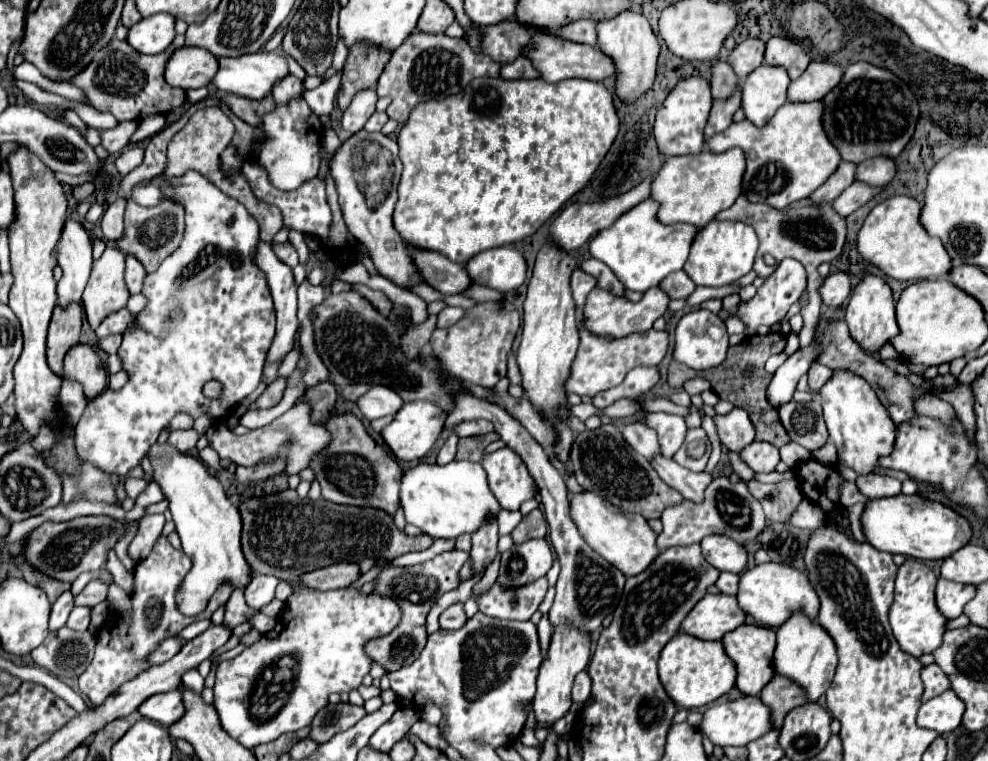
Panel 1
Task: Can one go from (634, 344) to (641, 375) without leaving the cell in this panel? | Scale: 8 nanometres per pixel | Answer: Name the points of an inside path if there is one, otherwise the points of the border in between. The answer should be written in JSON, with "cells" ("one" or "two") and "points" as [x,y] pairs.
{"cells":"two","points":[[591,398],[619,386],[625,380],[628,372],[636,366],[658,365]]}

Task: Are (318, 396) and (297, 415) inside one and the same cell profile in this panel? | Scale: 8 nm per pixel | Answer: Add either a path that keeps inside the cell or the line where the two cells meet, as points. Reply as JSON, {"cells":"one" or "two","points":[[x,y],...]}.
{"cells":"two","points":[[302,400],[308,401],[309,405],[312,407],[311,421],[314,424],[319,424],[323,425],[323,427],[326,427],[331,432],[332,438]]}

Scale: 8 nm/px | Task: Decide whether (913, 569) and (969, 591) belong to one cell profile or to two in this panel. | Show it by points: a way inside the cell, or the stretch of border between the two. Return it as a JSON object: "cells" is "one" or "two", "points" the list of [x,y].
{"cells":"two","points":[[939,578],[935,589],[936,604],[938,605],[940,612],[942,612],[944,616],[947,616],[949,620]]}

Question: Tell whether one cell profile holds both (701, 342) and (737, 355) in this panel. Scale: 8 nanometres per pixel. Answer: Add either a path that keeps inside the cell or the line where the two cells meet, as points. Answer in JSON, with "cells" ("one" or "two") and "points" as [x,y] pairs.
{"cells":"two","points":[[674,359],[697,371],[709,370],[720,366],[724,362],[727,358],[729,345]]}

